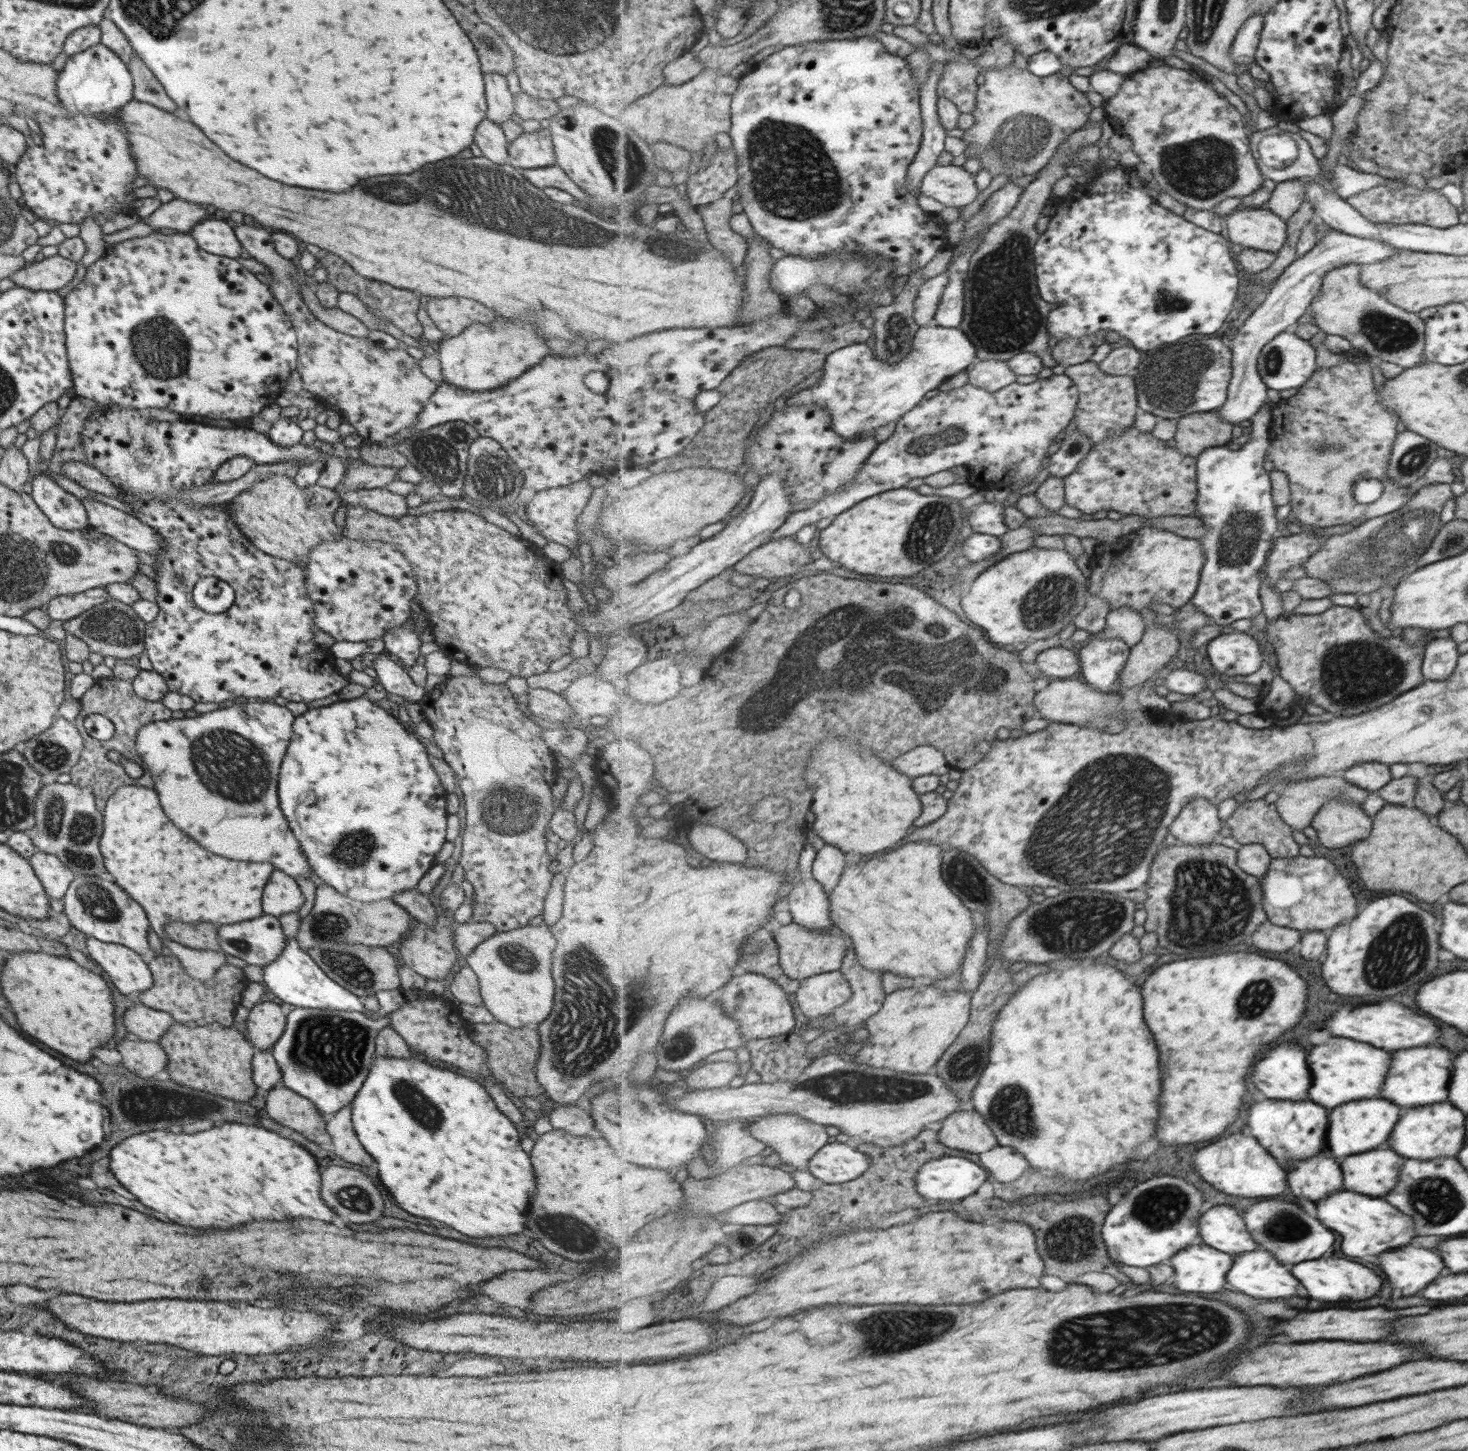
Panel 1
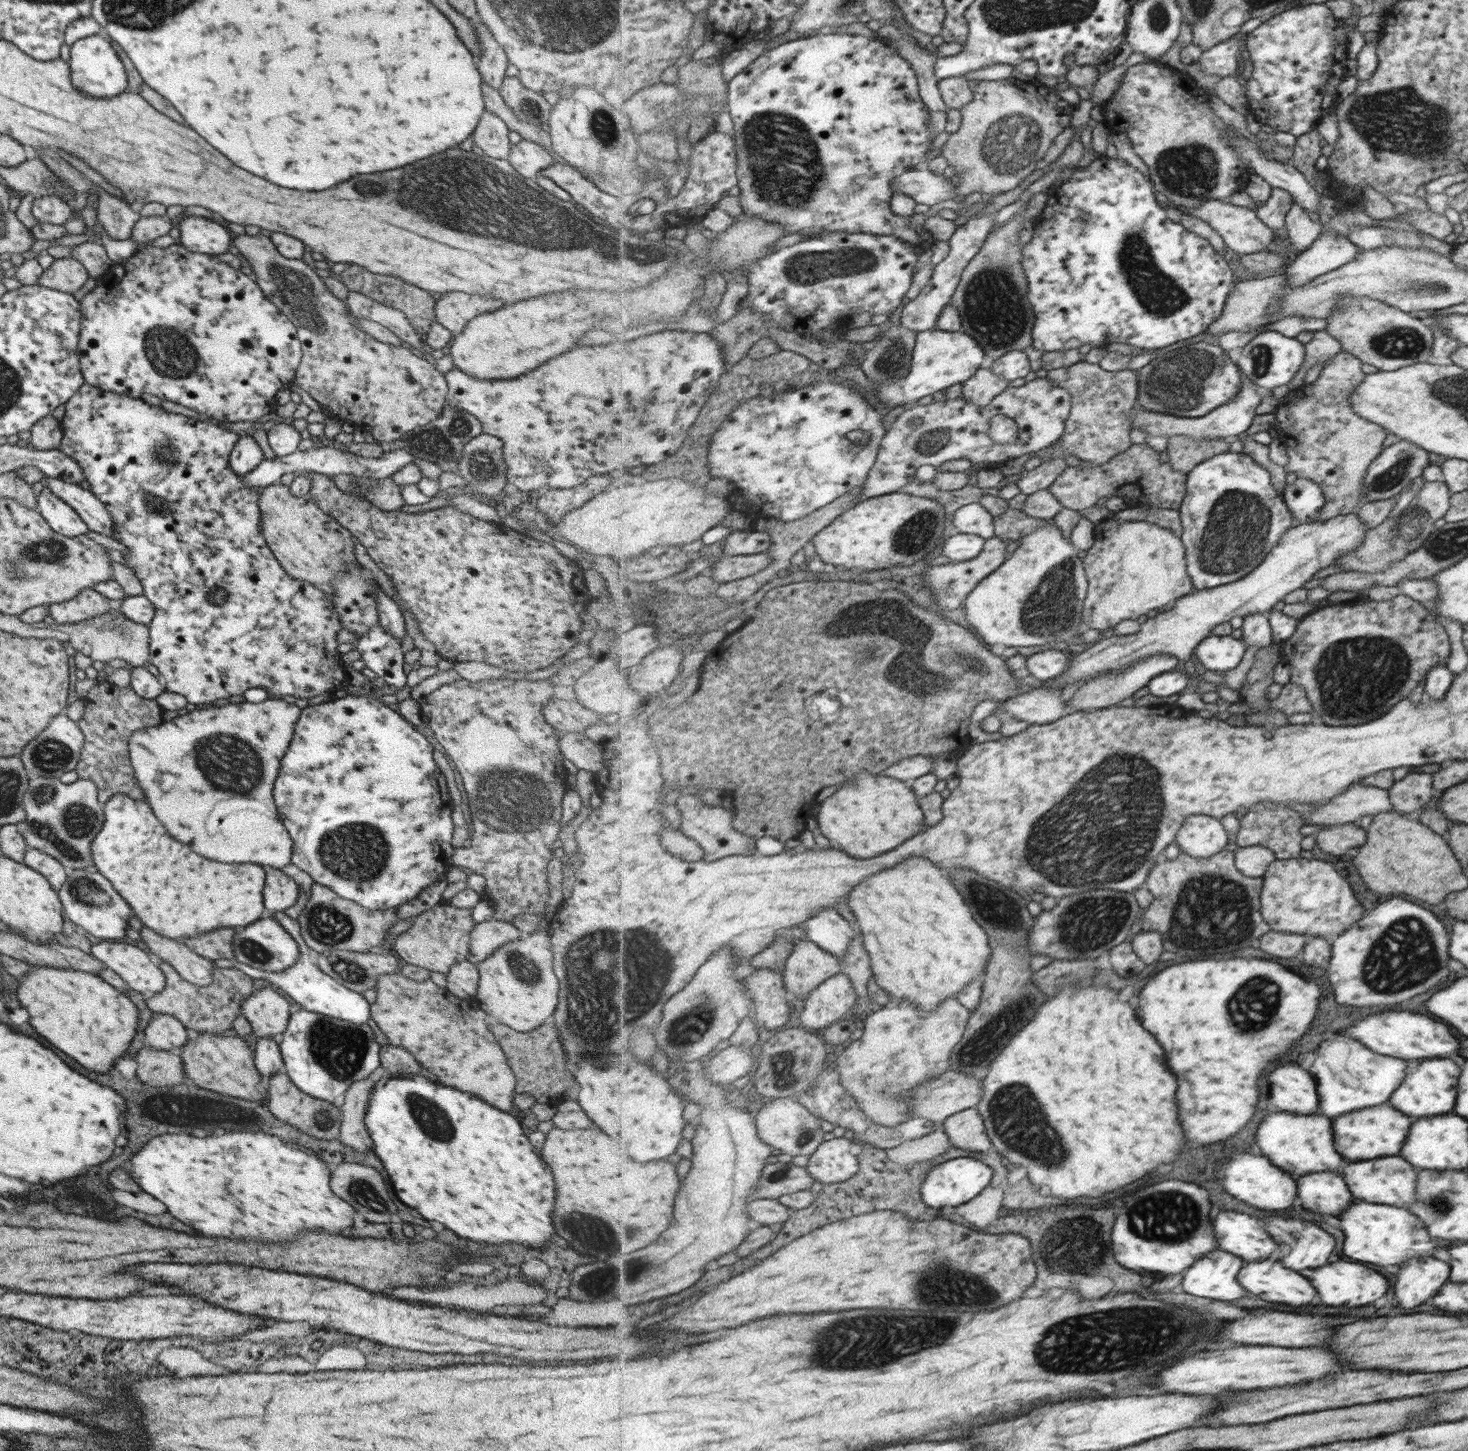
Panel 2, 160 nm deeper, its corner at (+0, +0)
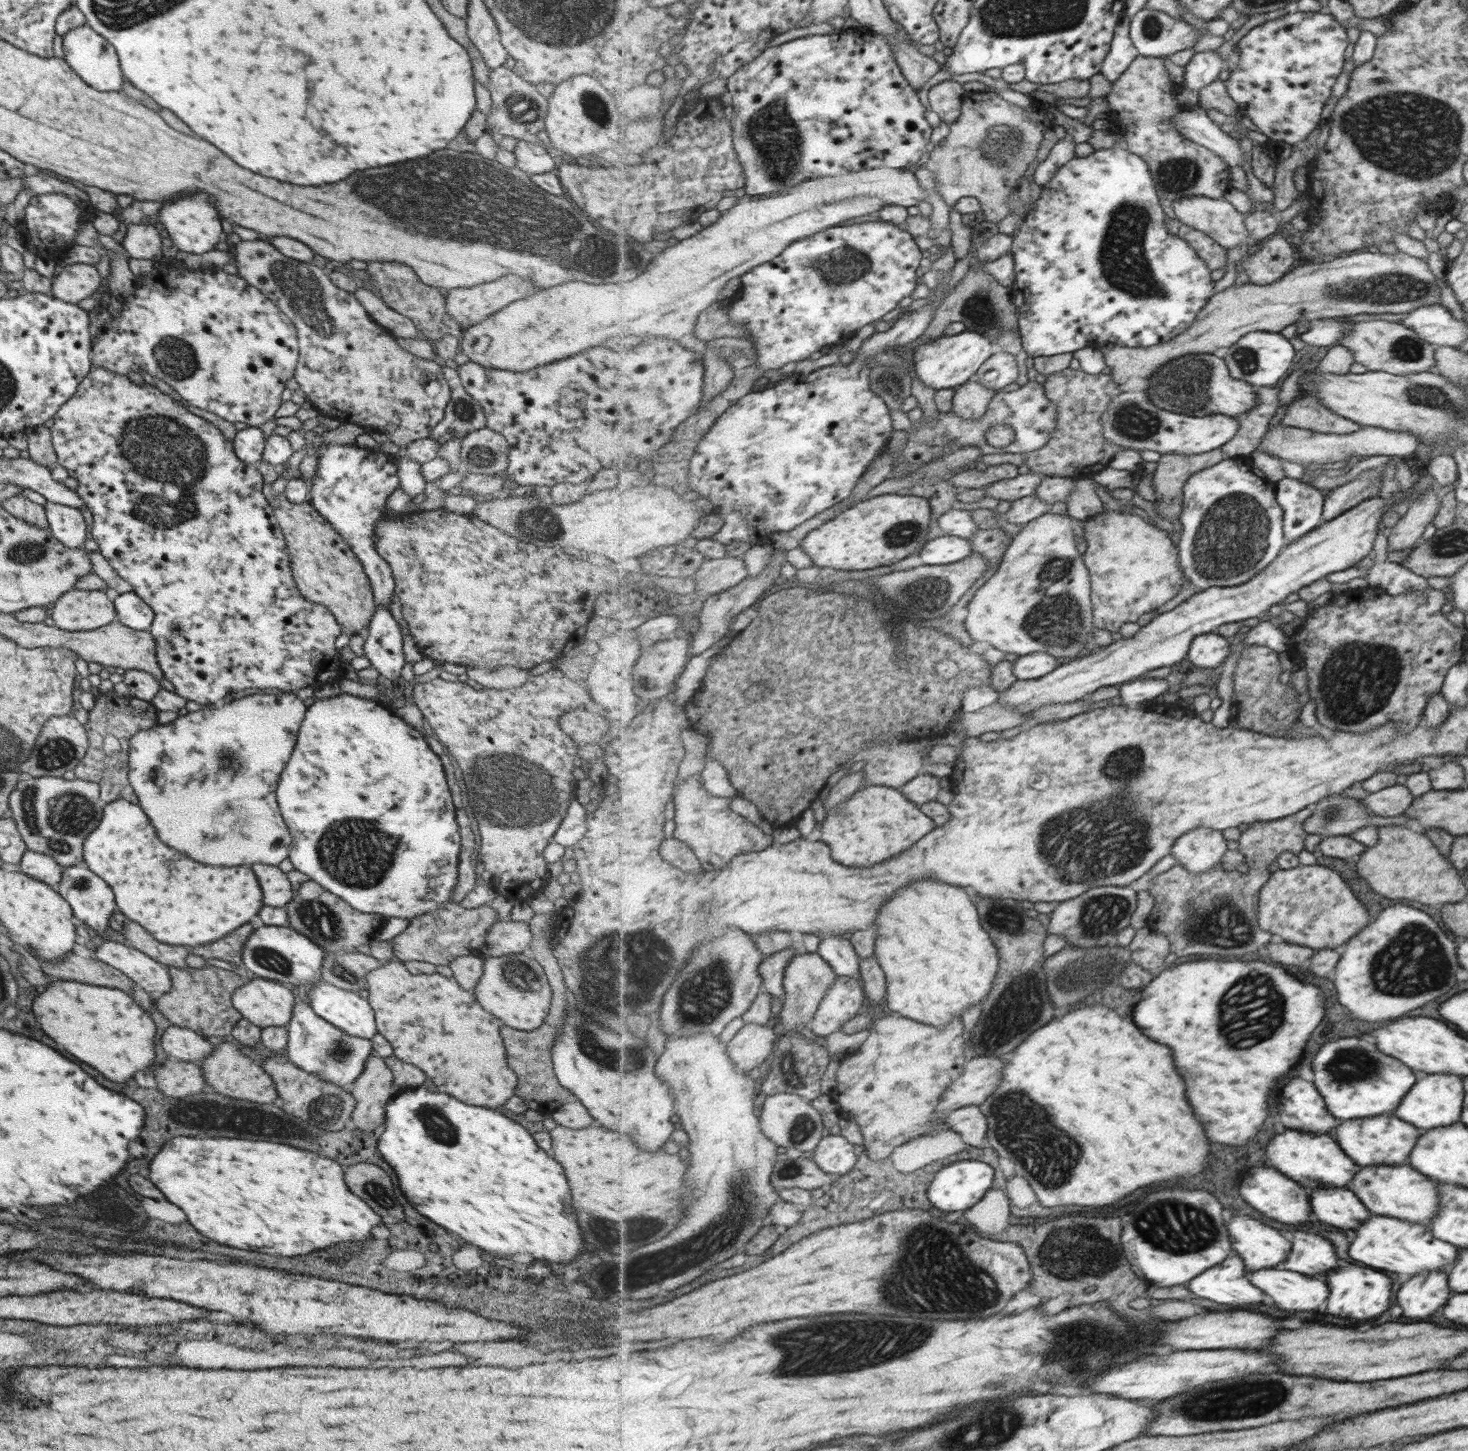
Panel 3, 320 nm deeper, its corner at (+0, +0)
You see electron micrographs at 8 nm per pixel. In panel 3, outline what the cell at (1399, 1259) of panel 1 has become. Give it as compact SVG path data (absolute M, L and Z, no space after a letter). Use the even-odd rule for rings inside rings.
M1420 1272L1413 1276L1413 1280L1407 1280L1397 1296L1397 1304L1403 1310L1403 1316L1423 1320L1437 1312L1447 1296L1447 1274L1445 1272Z

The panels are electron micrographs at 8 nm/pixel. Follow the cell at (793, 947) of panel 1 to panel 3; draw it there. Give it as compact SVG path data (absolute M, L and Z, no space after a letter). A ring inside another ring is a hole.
M817 951L793 957L786 971L785 1000L779 1012L779 1022L787 1033L798 1032L803 1024L809 1028L817 1011L820 1010L822 1000L828 994L829 989L835 985L838 977L832 965Z

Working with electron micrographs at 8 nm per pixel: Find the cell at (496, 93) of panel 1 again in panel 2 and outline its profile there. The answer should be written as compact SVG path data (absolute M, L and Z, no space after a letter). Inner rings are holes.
M476 20L474 22L476 40L478 40L478 47L480 48L476 69L479 71L483 82L491 88L495 88L498 92L501 81L504 79L503 72L505 72L505 67L508 65L506 54L487 30L487 27Z

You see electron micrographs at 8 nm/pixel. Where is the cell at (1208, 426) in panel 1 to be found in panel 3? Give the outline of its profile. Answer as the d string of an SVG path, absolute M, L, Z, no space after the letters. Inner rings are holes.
M1222 448L1197 455L1163 454L1157 462L1154 486L1154 512L1165 520L1179 518L1183 511L1184 486L1194 474L1227 459Z

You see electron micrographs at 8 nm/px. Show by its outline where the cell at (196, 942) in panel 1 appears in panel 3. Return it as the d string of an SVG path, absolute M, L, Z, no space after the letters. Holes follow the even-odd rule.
M256 922L243 924L239 928L231 931L229 936L223 936L221 940L215 940L213 944L203 944L203 946L191 946L189 949L197 956L204 959L218 958L225 962L240 966L242 959L242 948L247 937L254 931Z

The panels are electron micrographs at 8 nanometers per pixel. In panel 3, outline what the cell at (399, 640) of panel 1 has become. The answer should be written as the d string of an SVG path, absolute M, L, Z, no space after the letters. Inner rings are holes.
M321 441L316 455L315 476L310 480L307 502L331 525L359 559L370 582L375 606L388 608L394 592L394 582L389 565L374 547L374 528L383 516L381 511L387 497L398 488L396 461L391 455L357 445L324 444Z

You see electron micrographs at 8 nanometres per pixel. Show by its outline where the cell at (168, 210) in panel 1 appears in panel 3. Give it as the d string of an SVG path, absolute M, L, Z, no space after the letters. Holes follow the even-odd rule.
M144 221L138 224L127 224L123 236L122 247L128 257L134 259L156 259L165 240L162 231L156 225L146 225Z

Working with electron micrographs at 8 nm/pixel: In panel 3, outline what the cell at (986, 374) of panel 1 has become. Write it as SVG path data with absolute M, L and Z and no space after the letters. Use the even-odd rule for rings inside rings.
M971 380L957 388L953 413L967 420L977 420L987 413L998 393L995 389L979 384L977 380Z

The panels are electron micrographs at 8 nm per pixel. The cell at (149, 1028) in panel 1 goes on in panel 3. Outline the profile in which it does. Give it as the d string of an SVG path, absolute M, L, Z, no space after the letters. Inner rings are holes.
M175 1025L165 1029L159 1038L159 1046L169 1058L192 1063L197 1063L212 1052L212 1046L206 1037Z

